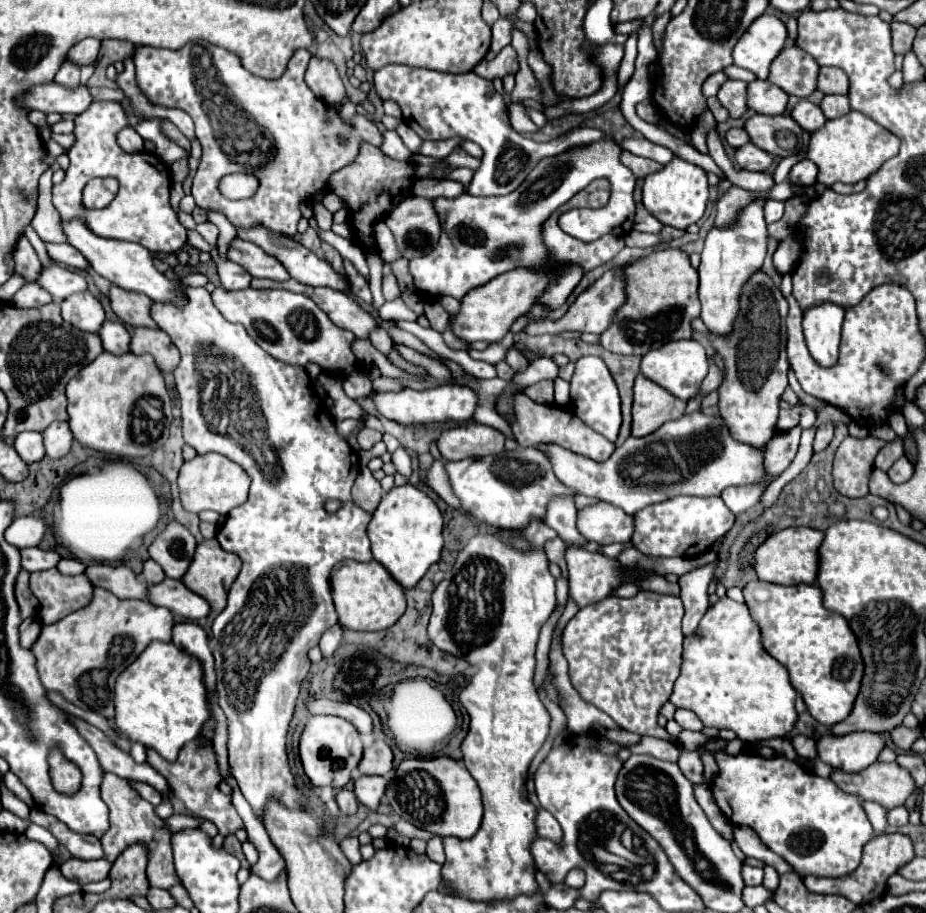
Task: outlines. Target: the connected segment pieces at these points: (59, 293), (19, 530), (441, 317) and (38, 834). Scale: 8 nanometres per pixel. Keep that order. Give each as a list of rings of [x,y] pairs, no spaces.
[[[52,265],[48,269],[42,269],[42,275],[38,277],[38,283],[52,295],[56,303],[62,303],[66,297],[86,291],[86,279],[70,269],[64,269],[60,265]]]
[[[16,517],[10,527],[6,529],[4,537],[10,541],[10,545],[16,545],[18,549],[24,547],[36,547],[46,533],[46,523],[40,517]]]
[[[426,301],[426,303],[424,303],[424,313],[426,313],[426,317],[428,317],[432,329],[444,331],[444,327],[446,327],[450,315],[442,309],[442,305],[440,305],[438,301]]]
[[[32,823],[32,825],[26,829],[26,837],[36,839],[36,841],[42,841],[42,843],[54,853],[54,865],[58,865],[58,861],[56,861],[56,855],[58,855],[58,841],[56,841],[56,837],[54,837],[48,829],[44,829],[44,827]]]

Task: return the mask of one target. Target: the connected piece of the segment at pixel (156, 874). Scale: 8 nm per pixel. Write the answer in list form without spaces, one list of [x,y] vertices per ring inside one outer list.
[[[104,773],[102,781],[102,799],[110,809],[110,829],[102,837],[102,847],[106,853],[106,859],[110,863],[116,861],[118,853],[122,853],[130,845],[144,845],[148,851],[148,883],[150,887],[158,889],[172,889],[174,885],[180,885],[178,875],[174,873],[174,855],[170,849],[170,835],[172,831],[164,825],[164,819],[160,819],[154,813],[154,807],[144,801],[130,785],[126,779],[114,775],[114,773]]]

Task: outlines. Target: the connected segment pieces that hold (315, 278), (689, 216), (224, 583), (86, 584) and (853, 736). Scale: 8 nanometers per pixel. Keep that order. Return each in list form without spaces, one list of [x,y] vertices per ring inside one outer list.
[[[256,227],[256,229],[240,231],[238,237],[240,237],[240,239],[254,241],[254,243],[260,245],[266,253],[274,255],[274,257],[286,267],[286,271],[290,273],[290,277],[294,277],[296,281],[300,281],[300,283],[304,283],[304,285],[312,285],[312,287],[330,287],[330,289],[336,289],[336,291],[342,291],[342,293],[352,291],[352,287],[350,287],[350,283],[348,283],[348,277],[346,277],[344,273],[334,271],[324,259],[316,257],[316,255],[314,255],[312,251],[308,251],[306,247],[302,247],[300,243],[296,243],[296,241],[292,241],[292,239],[280,235],[280,233],[270,233],[270,231],[266,231],[266,229],[262,229],[262,227]]]
[[[674,155],[672,161],[662,165],[658,173],[650,173],[650,177],[646,177],[642,193],[644,193],[642,197],[644,207],[658,221],[662,221],[664,225],[686,229],[690,223],[696,223],[702,217],[709,199],[709,183],[702,167]]]
[[[204,539],[196,547],[196,555],[182,583],[200,597],[206,597],[210,601],[210,615],[218,615],[226,607],[228,587],[238,577],[240,565],[238,555],[224,551],[216,539]]]
[[[48,569],[30,575],[30,591],[40,601],[38,619],[42,625],[50,625],[86,607],[92,601],[94,587],[86,575],[66,577],[56,569]]]
[[[848,733],[842,737],[824,735],[818,743],[818,757],[832,769],[846,773],[858,773],[870,767],[884,747],[884,739],[878,733]]]

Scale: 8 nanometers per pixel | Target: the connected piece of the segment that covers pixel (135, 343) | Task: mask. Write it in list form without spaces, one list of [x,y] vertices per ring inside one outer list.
[[[134,329],[130,351],[134,355],[152,355],[162,373],[172,373],[180,361],[178,349],[172,345],[170,337],[160,329]]]

